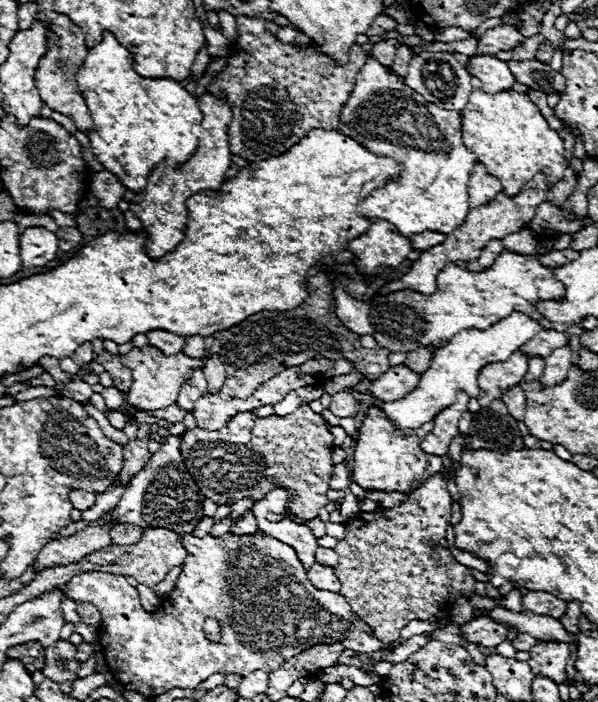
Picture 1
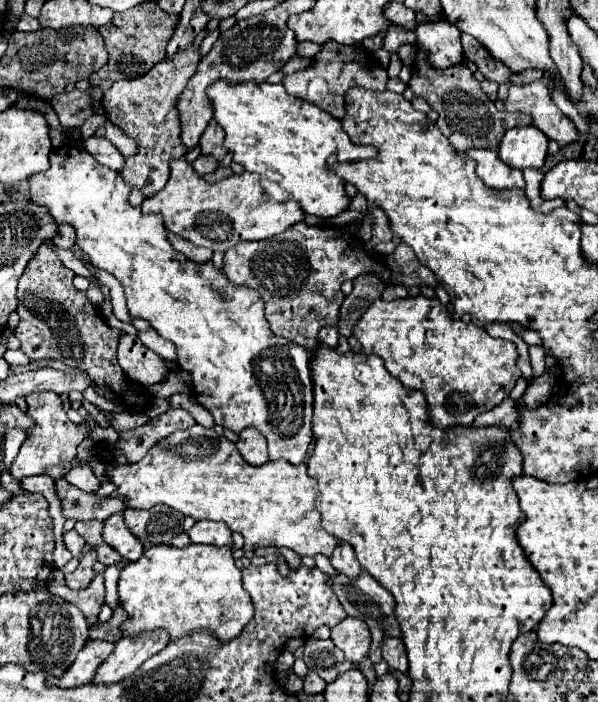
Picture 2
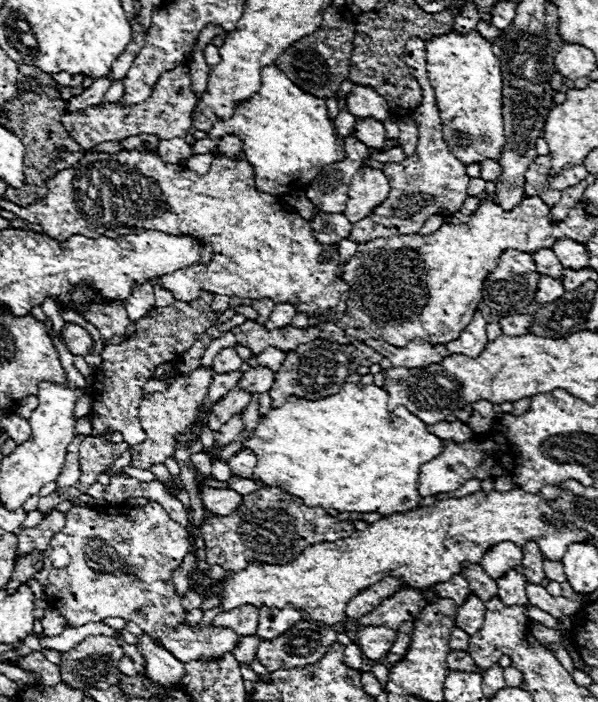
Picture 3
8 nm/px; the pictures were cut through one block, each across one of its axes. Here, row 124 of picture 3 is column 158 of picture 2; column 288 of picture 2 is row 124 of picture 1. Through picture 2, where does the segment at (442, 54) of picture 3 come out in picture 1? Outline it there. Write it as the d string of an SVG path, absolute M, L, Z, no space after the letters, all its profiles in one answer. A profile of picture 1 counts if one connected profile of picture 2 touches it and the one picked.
M476 78L472 80L472 86L472 96L466 108L462 108L464 144L478 156L486 170L502 182L504 194L516 196L520 188L536 174L548 176L551 184L562 180L568 168L564 140L558 136L556 130L548 126L538 106L530 102L528 94L520 94L514 90L486 94Z

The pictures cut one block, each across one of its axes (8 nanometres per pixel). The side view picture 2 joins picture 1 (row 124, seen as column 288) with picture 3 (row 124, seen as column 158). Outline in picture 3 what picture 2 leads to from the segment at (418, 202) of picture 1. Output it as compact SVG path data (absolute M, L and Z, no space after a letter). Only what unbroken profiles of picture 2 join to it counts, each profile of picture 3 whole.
M276 66L262 68L260 76L260 90L250 100L242 102L230 120L219 120L205 139L196 140L193 152L208 153L216 148L224 134L236 134L244 142L242 152L254 166L256 190L274 196L306 190L322 166L344 160L344 138L336 136L324 100L296 88L296 84L292 84L292 80L288 80L288 76Z

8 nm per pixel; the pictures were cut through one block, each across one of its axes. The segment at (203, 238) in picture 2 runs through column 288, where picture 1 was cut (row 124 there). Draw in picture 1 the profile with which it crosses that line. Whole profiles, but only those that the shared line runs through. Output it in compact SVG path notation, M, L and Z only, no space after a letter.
M210 92L200 96L198 104L202 110L202 124L200 124L202 130L198 136L196 154L192 154L192 158L186 164L182 164L180 168L176 168L170 176L162 172L162 166L156 166L156 170L148 178L146 190L138 192L130 202L130 210L142 222L142 230L148 236L146 252L150 258L162 258L164 254L174 250L176 244L182 242L184 228L188 222L186 200L202 190L214 190L214 192L220 190L220 186L226 180L224 174L232 164L230 162L232 152L228 150L228 138L226 138L228 124L232 120L232 110L228 108L228 104L224 100L212 96Z

